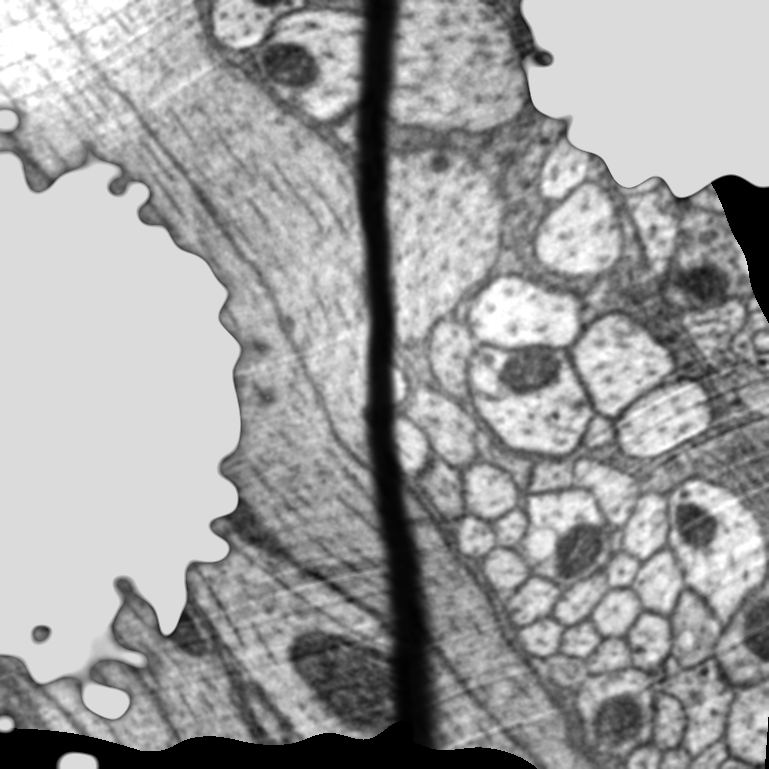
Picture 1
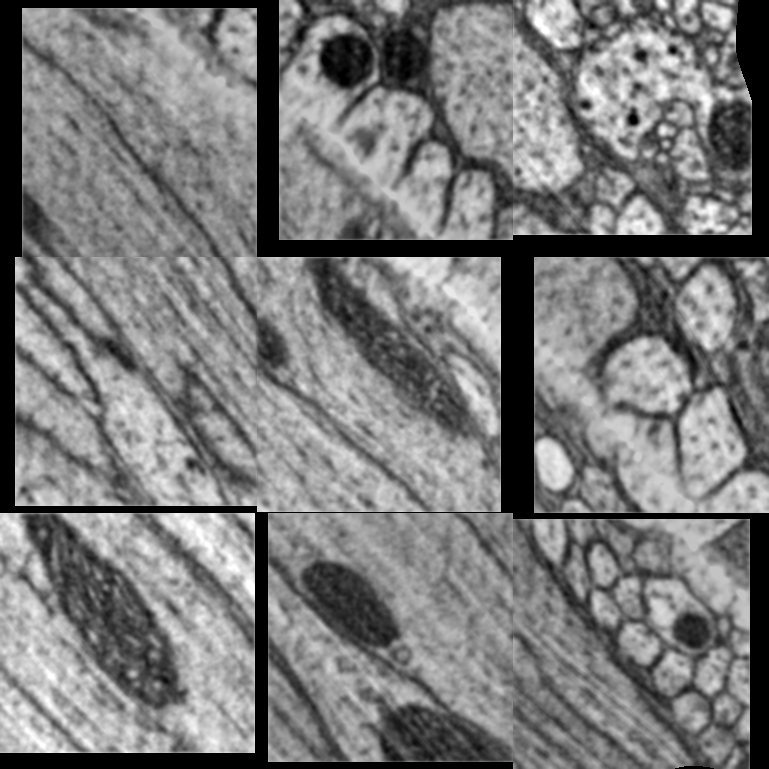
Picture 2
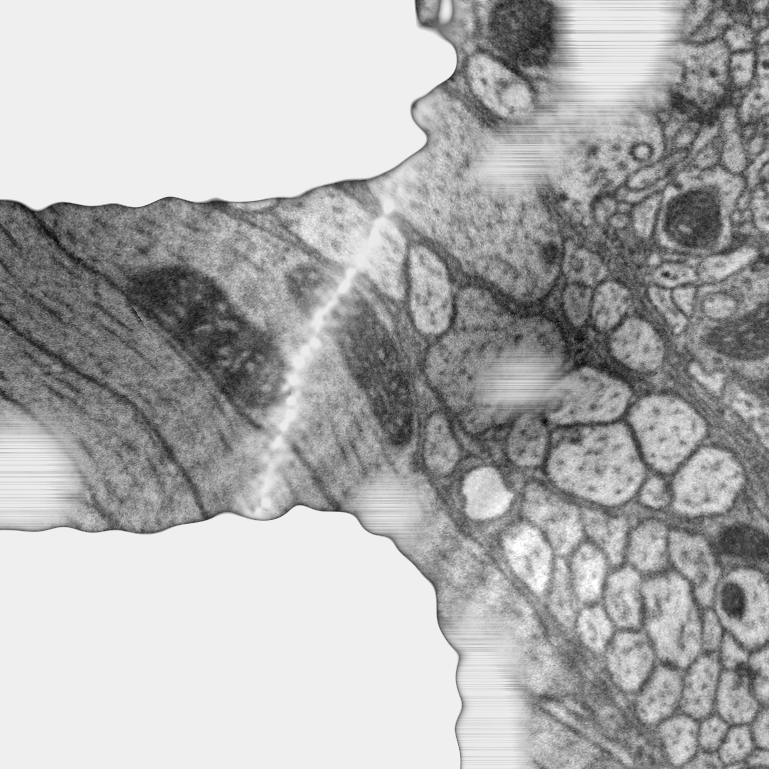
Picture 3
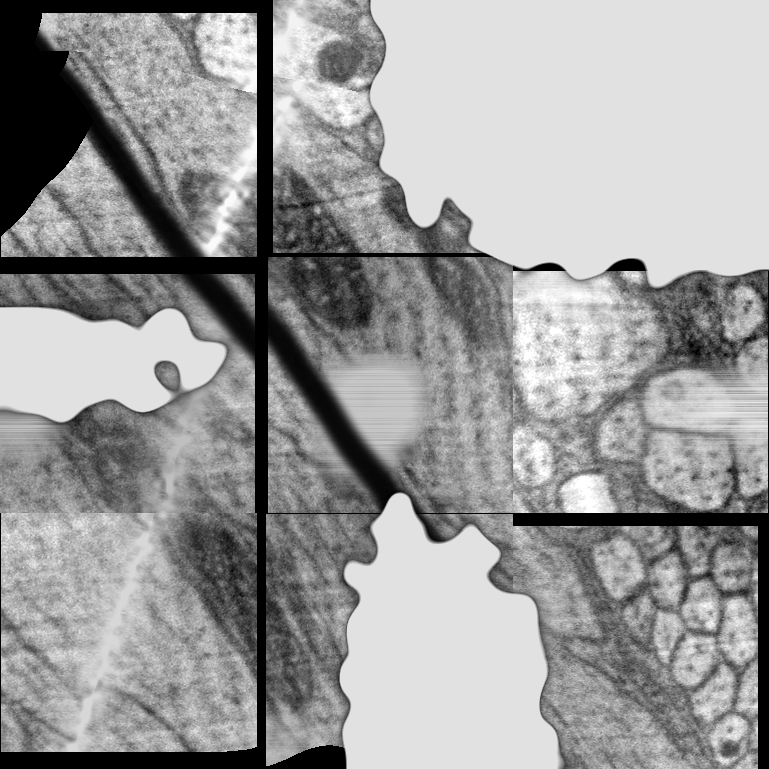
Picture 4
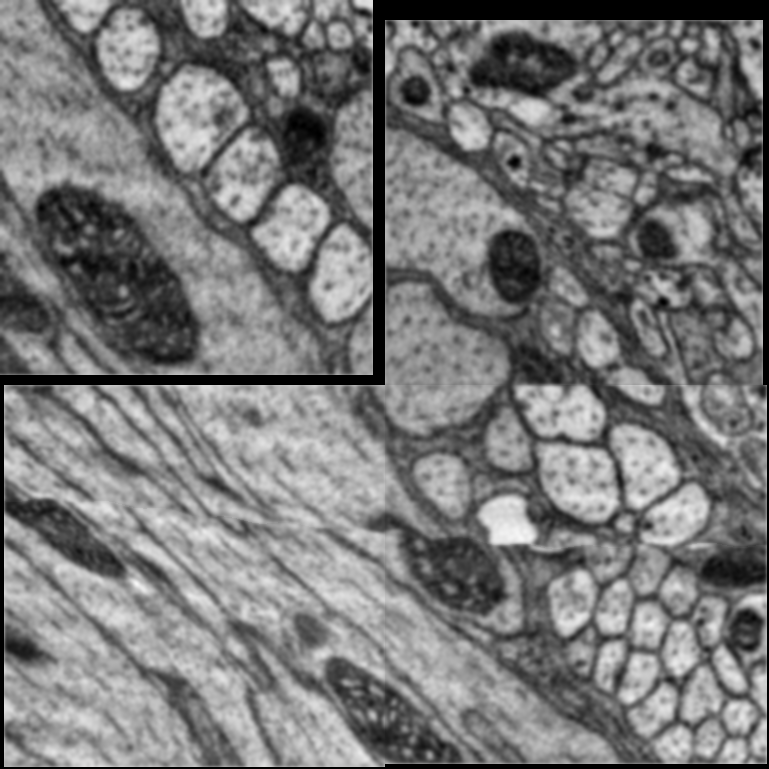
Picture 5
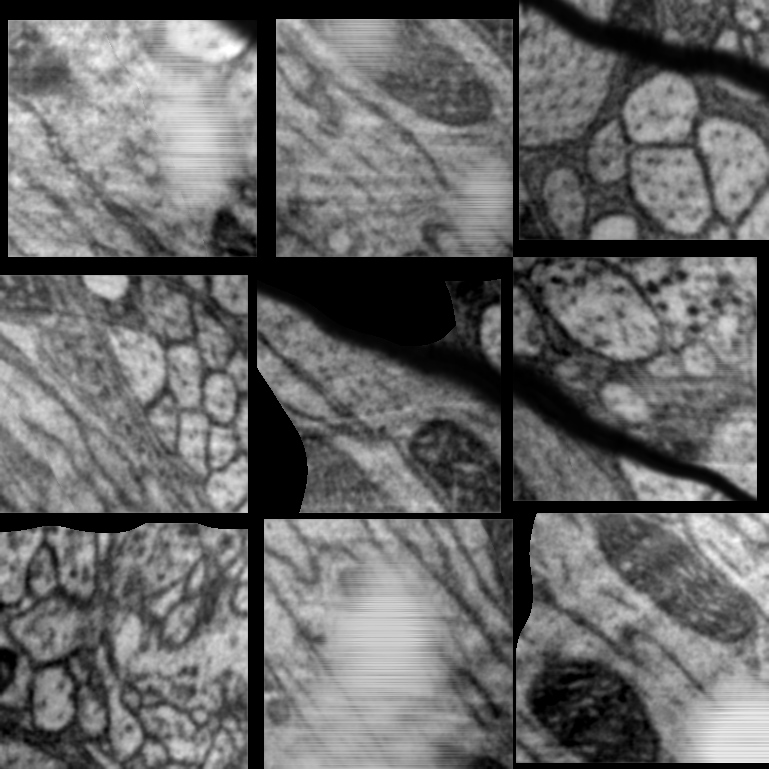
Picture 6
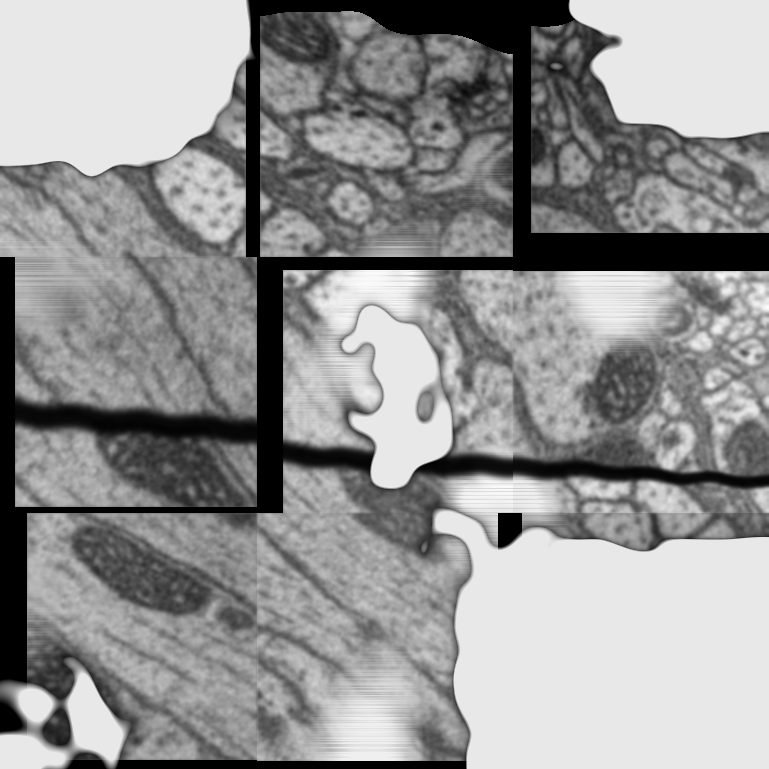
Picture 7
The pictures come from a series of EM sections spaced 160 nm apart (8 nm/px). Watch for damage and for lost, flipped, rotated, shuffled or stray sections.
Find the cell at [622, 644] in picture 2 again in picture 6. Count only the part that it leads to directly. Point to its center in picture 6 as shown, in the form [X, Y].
[223, 447]

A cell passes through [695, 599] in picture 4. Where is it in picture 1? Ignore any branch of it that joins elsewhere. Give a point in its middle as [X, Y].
[513, 525]

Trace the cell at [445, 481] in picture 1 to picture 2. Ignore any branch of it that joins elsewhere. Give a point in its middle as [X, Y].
[576, 570]

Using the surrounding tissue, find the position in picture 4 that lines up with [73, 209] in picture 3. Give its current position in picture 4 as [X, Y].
[170, 124]

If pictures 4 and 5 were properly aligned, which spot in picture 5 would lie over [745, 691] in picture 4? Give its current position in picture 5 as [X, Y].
[684, 688]

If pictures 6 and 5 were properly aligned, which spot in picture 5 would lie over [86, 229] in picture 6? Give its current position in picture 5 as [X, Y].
[190, 472]

